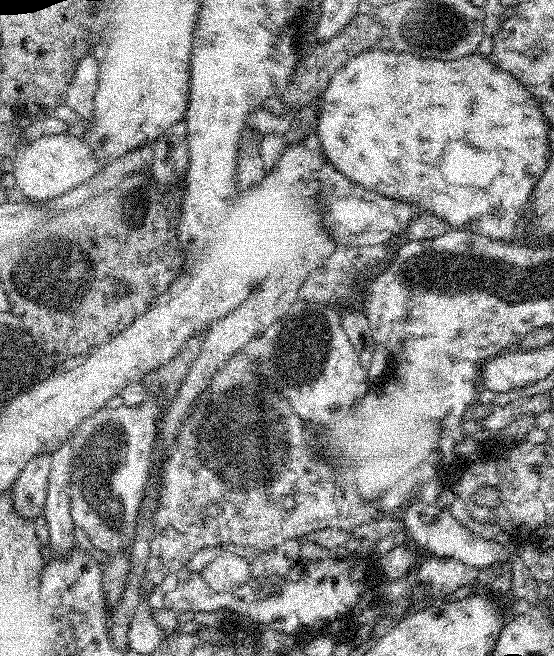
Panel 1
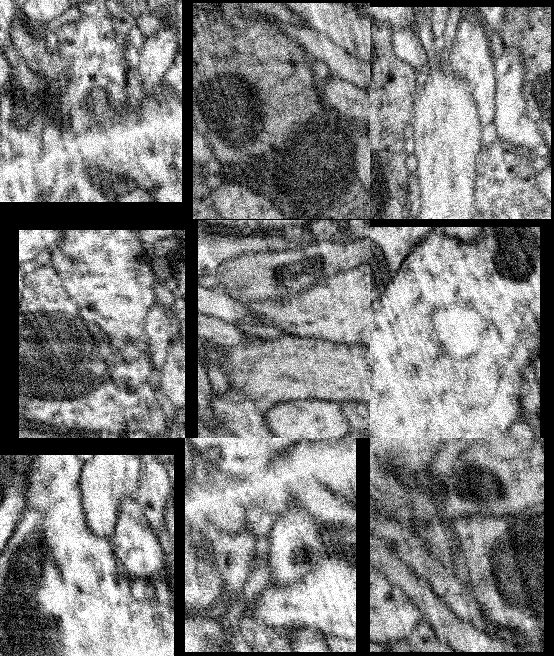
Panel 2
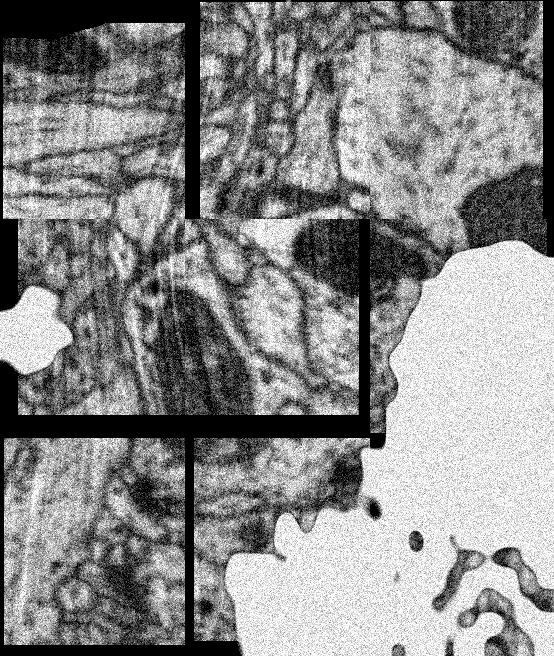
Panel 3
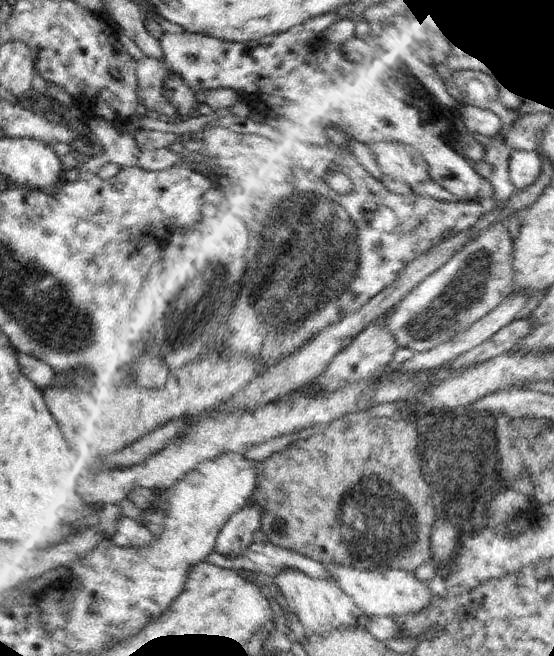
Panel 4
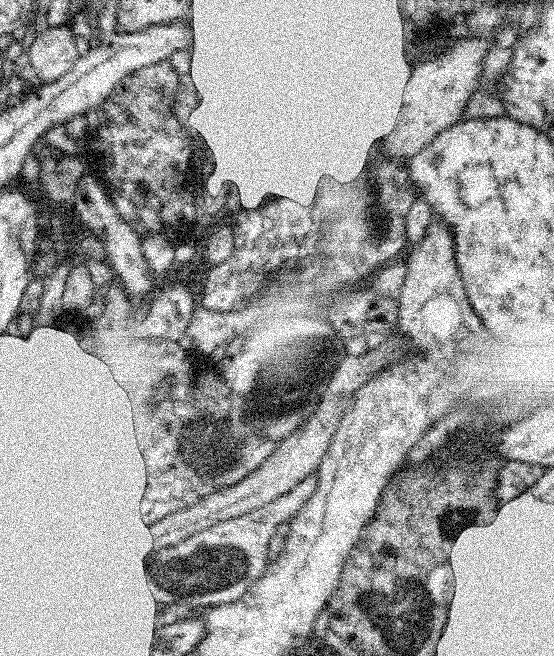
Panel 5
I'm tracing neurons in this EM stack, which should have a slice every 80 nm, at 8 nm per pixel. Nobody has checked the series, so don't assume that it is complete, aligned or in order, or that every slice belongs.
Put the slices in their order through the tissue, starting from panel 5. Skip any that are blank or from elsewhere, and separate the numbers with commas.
5, 1, 4, 2, 3

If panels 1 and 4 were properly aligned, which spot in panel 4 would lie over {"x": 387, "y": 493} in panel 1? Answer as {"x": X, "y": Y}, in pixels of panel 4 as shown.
{"x": 204, "y": 142}

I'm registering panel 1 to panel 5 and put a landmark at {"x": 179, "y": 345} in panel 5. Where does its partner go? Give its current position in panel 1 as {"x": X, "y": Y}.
{"x": 347, "y": 472}

